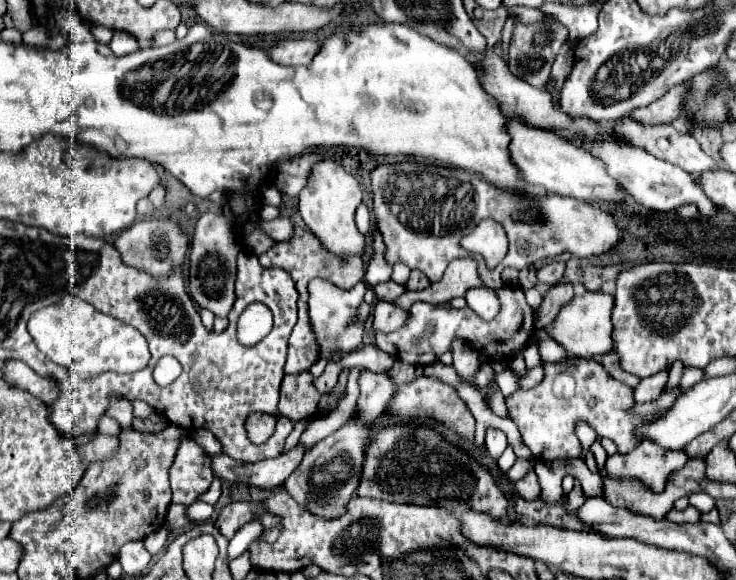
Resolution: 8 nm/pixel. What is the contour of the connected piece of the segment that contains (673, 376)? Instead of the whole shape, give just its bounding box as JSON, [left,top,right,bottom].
[666,360,685,390]

